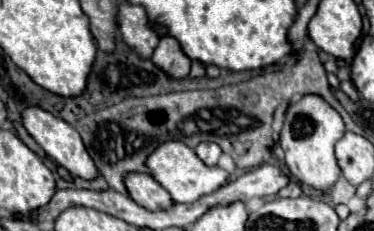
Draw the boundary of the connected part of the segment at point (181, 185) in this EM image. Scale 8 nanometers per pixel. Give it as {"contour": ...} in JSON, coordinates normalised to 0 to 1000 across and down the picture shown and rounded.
{"contour":[[[444,615],[428,641],[412,649],[412,667],[396,675],[390,693],[406,762],[417,788],[428,788],[455,848],[465,857],[465,874],[487,874],[487,883],[508,883],[524,874],[529,857],[578,831],[588,805],[610,797],[615,753],[588,727],[588,719],[545,719],[545,701],[535,701],[535,684],[524,675],[524,658],[513,641],[503,641],[487,615]]]}

